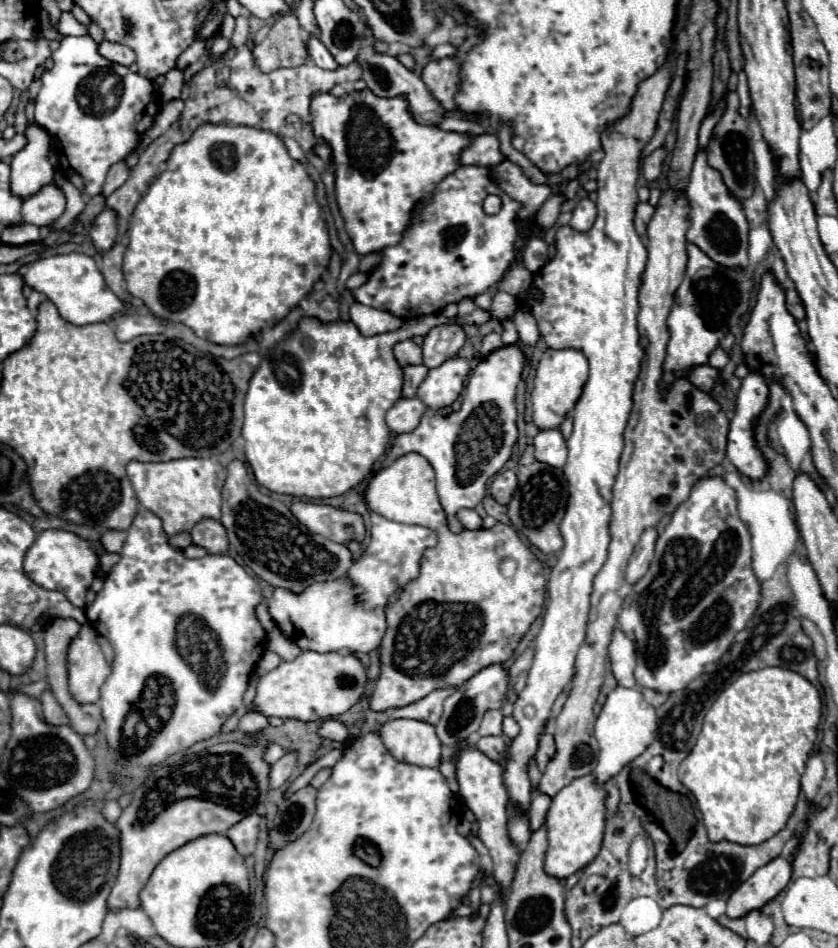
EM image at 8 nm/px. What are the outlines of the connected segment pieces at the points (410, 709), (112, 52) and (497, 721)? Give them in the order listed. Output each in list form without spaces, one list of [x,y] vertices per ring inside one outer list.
[[[454,687],[450,689],[436,689],[432,691],[430,695],[426,695],[424,699],[420,699],[418,703],[412,703],[412,705],[406,705],[406,707],[400,707],[392,713],[394,719],[398,717],[406,717],[406,719],[428,719],[428,723],[436,725],[440,715],[442,715],[442,703],[448,695],[452,695]]]
[[[104,41],[100,45],[100,55],[106,57],[108,61],[112,61],[112,63],[120,63],[124,67],[130,67],[136,59],[136,55],[130,47],[120,45],[120,43],[110,43],[110,41]]]
[[[488,711],[480,723],[478,733],[480,735],[502,735],[502,719],[504,715],[500,711]]]

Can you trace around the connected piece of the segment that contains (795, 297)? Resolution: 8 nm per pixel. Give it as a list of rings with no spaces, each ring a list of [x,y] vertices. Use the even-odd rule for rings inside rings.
[[[788,287],[788,289],[786,289],[786,307],[788,307],[788,311],[790,311],[798,321],[806,317],[806,311],[804,311],[802,299],[800,299],[800,295],[796,293],[794,287]]]

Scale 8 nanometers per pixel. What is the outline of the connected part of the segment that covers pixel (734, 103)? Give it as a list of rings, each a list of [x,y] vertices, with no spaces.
[[[730,91],[726,95],[726,109],[714,127],[706,153],[708,165],[722,173],[724,183],[732,191],[732,195],[736,195],[738,199],[746,199],[754,191],[754,155],[752,155],[752,133],[748,129],[746,119],[738,113],[738,107],[740,107],[738,93]]]

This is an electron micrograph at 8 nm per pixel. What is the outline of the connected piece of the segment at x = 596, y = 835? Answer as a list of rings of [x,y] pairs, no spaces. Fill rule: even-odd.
[[[584,775],[574,779],[568,787],[564,787],[554,799],[546,813],[546,829],[548,829],[548,853],[544,861],[544,869],[548,875],[556,879],[566,879],[578,869],[586,867],[602,847],[602,835],[606,825],[606,791],[596,783],[594,775]]]

